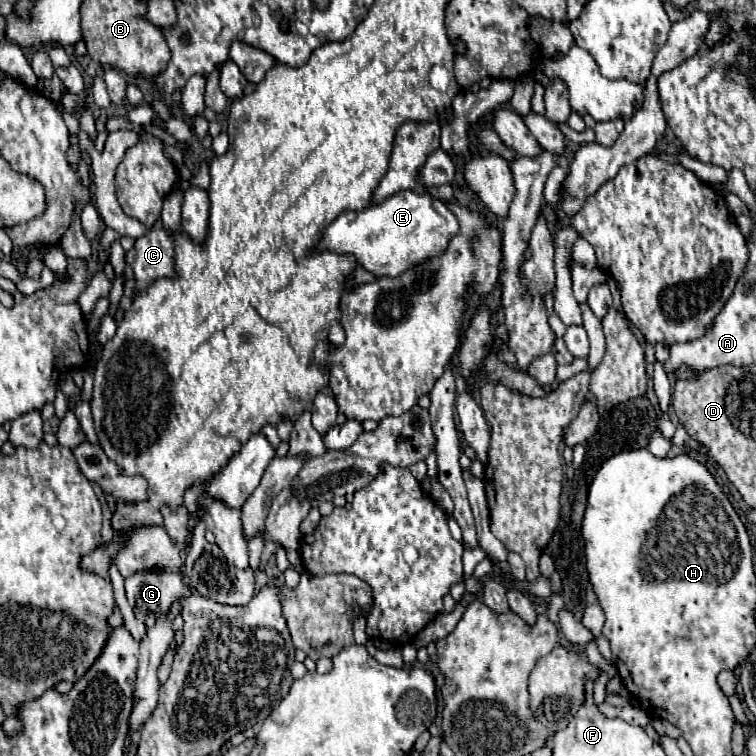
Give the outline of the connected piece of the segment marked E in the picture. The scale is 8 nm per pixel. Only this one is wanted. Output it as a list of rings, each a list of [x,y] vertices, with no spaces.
[[[401,190],[393,196],[389,196],[387,200],[383,200],[381,204],[371,204],[365,210],[347,210],[343,212],[335,222],[331,222],[325,230],[325,236],[321,238],[317,250],[333,250],[339,254],[355,254],[357,262],[367,268],[369,272],[373,272],[375,276],[399,276],[405,270],[433,258],[445,252],[447,244],[451,242],[453,236],[459,234],[459,220],[457,216],[449,210],[449,204],[439,200],[437,196],[429,194],[429,192],[415,192],[415,190]]]

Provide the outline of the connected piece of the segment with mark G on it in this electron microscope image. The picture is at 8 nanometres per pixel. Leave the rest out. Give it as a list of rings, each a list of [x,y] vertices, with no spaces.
[[[143,572],[125,580],[127,600],[135,610],[135,618],[147,628],[157,622],[159,616],[167,614],[171,606],[185,596],[179,574]]]

